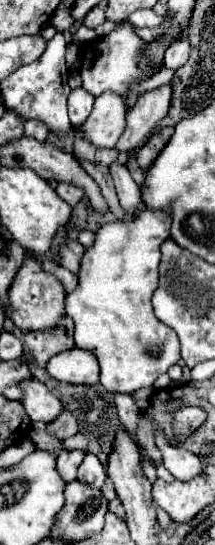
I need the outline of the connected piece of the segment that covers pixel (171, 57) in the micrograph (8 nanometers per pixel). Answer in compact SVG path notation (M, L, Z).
M187 36L175 40L169 46L169 50L165 52L163 64L169 66L169 68L181 68L187 62L187 58L189 58L189 50L191 50L191 44L189 44L189 38Z

